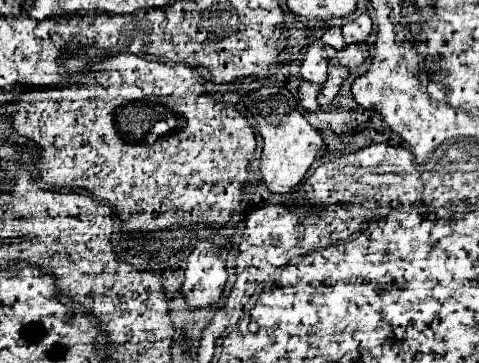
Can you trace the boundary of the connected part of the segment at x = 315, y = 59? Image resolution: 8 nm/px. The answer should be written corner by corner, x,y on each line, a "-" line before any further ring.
316,39
304,53
304,61
300,65
302,79
324,85
324,81
328,77
328,65
334,57
336,57
336,49
328,47
320,39

